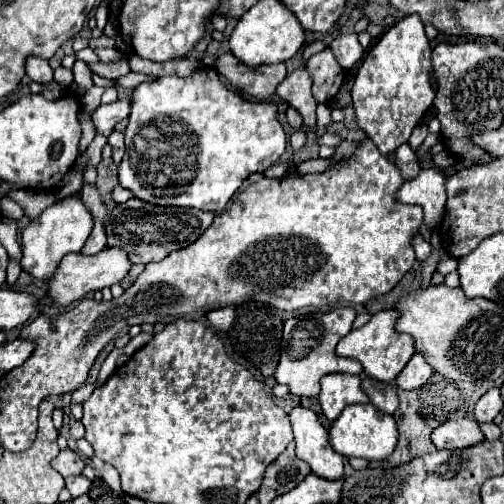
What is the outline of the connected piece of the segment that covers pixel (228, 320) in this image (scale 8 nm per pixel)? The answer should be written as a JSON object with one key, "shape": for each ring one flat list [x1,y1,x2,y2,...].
{"shape":[[224,306,224,308,218,308,218,310,210,310,206,314,206,320,218,330,228,330,234,322,234,316,236,316,234,306]]}

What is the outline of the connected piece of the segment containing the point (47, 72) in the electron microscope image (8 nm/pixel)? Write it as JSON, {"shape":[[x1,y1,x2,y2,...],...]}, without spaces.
{"shape":[[30,56,26,60,26,74,34,80,34,82,40,82,40,84,46,84,52,80,54,76,54,70,50,68,48,60,40,58,40,56]]}

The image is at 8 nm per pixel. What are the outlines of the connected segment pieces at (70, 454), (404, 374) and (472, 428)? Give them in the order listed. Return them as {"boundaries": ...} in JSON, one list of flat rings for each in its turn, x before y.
{"boundaries":[[[66,448,66,450,60,450,60,454,52,460,52,466,56,472,60,472,64,478,68,478,72,474,82,474,86,460,78,452]],[[420,352,414,354,414,358,410,358,410,362,404,366,404,370,398,374,396,378,396,386,404,388,404,390,414,390,420,388,430,376,432,376,432,366,426,364,424,356]],[[456,418,440,424,432,432,432,444,442,450,456,450,456,448,470,448,484,440,484,434,480,432,480,426,474,418]]]}

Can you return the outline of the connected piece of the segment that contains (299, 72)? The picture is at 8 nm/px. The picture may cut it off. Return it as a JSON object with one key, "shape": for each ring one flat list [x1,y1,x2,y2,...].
{"shape":[[296,68,290,72,284,82,278,86,276,94,284,98,292,108,298,110,298,114,304,120,302,130,314,128,316,122,316,100,312,96,312,78,306,68]]}

